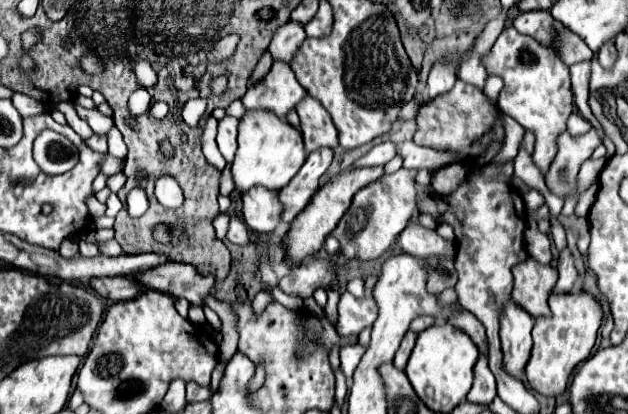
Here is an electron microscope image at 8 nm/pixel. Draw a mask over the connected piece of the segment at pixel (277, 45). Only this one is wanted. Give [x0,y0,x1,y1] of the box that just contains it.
[268,21,306,63]

